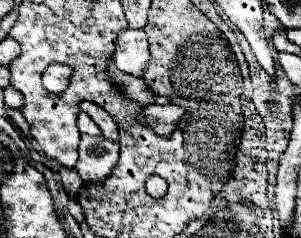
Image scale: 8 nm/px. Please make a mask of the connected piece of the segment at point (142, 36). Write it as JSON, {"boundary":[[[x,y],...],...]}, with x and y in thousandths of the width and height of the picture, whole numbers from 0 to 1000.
{"boundary":[[[419,118],[419,126],[392,134],[385,176],[392,176],[392,244],[379,244],[385,286],[399,303],[465,319],[465,303],[478,294],[492,235],[498,235],[485,134]]]}

